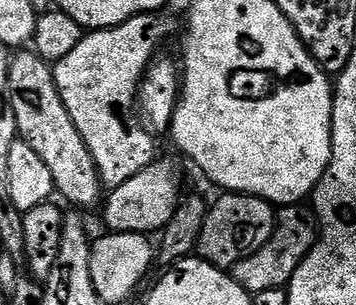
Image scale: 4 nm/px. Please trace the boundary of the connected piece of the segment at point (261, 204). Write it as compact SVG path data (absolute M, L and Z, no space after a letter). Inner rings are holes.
M222 194L218 201L209 205L204 226L200 230L200 238L196 249L197 255L223 270L233 270L244 258L256 254L274 229L276 219L275 205L259 196L243 196L241 194Z

